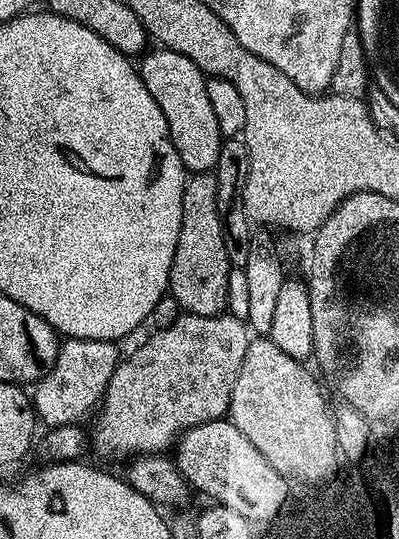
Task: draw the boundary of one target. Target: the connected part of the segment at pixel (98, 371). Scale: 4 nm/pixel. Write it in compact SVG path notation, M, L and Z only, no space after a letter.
M65 338L51 368L37 381L32 391L33 408L37 418L49 428L79 422L84 413L103 400L120 362L119 346L113 341Z

